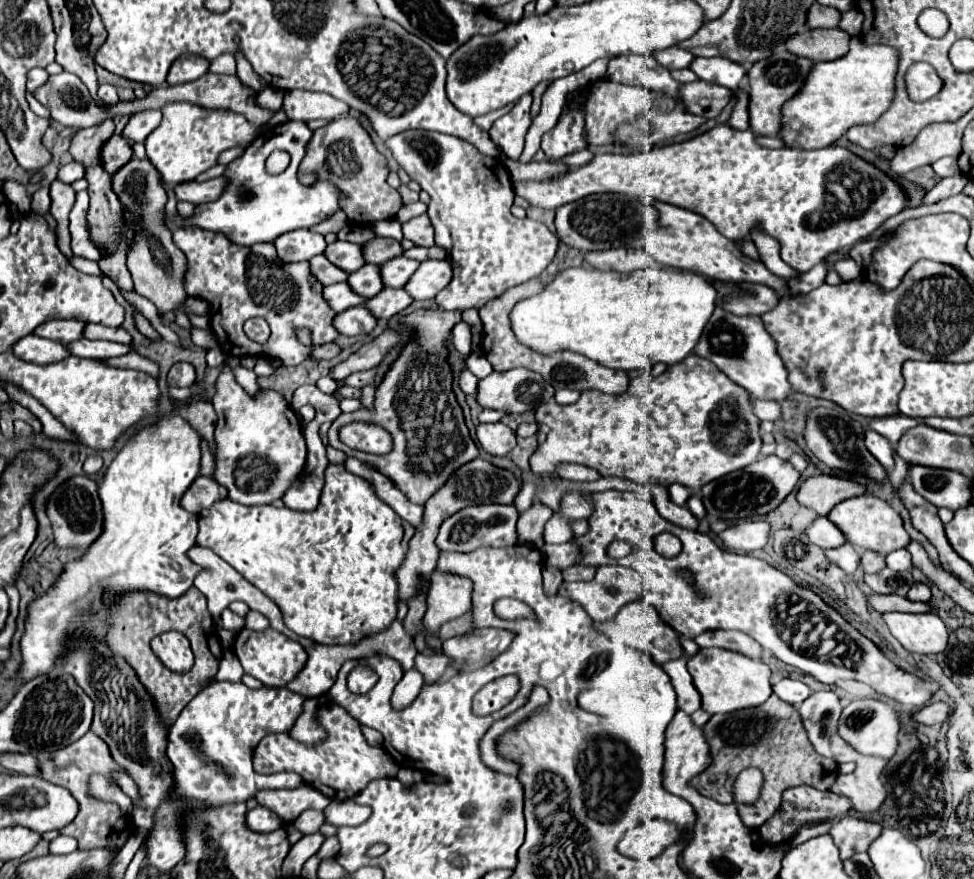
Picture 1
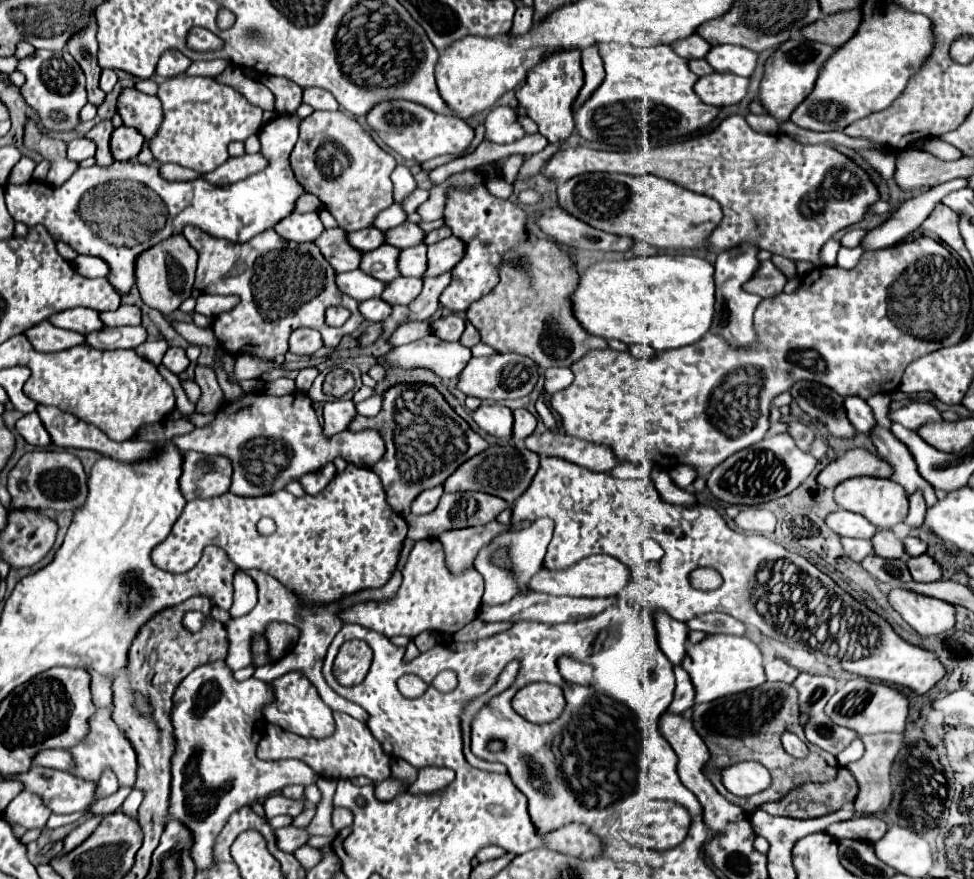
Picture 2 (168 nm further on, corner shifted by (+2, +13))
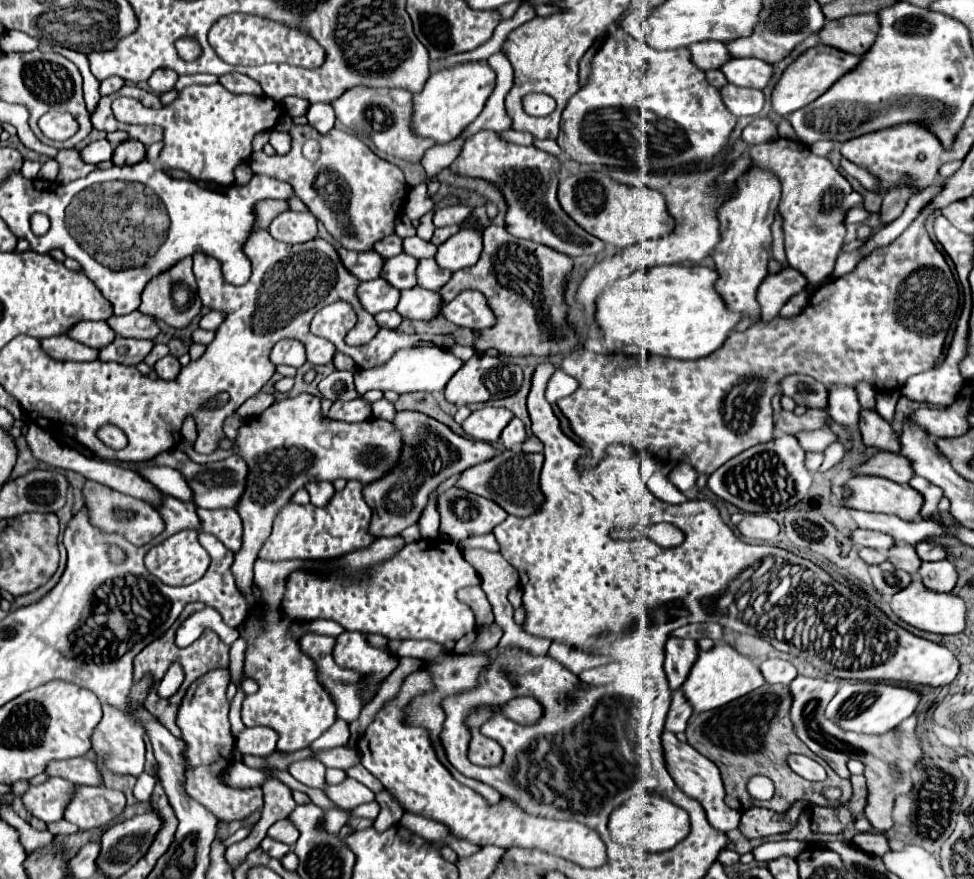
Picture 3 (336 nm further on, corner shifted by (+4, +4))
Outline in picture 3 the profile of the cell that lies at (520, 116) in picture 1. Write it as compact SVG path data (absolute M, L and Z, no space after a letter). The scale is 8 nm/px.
M481 130L465 140L461 154L451 164L457 174L485 178L501 188L505 200L509 204L505 222L507 230L525 240L533 240L537 244L549 246L561 254L571 258L601 254L605 250L605 242L585 232L579 224L575 224L557 202L557 184L559 184L559 160L535 146L519 146L503 140L499 132Z

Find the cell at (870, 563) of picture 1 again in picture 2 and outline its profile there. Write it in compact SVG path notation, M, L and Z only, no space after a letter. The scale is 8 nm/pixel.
M879 531L875 533L875 537L871 539L875 545L875 553L879 557L889 557L889 559L901 559L905 555L905 547L903 541L897 539L891 531Z

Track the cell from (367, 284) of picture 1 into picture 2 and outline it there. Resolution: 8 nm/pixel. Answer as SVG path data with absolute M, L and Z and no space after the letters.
M381 245L379 249L375 251L369 251L363 255L363 265L361 265L361 271L365 271L367 275L379 279L379 281L393 281L397 279L401 273L399 273L399 267L397 267L397 259L399 259L399 249L393 247L393 245Z

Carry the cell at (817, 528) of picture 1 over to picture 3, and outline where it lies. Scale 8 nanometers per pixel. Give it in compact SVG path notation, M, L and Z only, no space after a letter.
M857 528L851 532L851 542L857 544L857 546L867 546L867 548L875 548L875 550L883 550L887 552L895 540L883 532L875 532L875 530L863 530L863 528Z

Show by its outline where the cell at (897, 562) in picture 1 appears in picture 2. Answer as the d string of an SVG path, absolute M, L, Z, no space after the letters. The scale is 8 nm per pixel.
M905 537L903 543L907 545L907 555L915 557L915 555L923 555L927 551L927 543L921 541L919 537Z

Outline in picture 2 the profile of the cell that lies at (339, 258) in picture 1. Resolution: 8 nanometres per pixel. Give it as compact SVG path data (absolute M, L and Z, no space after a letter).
M377 227L361 229L355 233L349 233L347 239L351 241L351 245L355 245L355 249L363 249L367 253L367 251L373 251L385 243L385 231L381 231Z

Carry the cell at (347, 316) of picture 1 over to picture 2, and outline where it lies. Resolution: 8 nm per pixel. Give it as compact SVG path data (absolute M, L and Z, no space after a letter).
M371 299L371 301L363 301L359 305L359 311L363 313L363 317L367 321L383 321L391 315L391 305L387 305L383 299Z

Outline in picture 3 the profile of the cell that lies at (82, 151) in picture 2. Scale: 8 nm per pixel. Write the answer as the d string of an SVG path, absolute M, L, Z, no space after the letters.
M97 140L97 142L91 142L89 146L85 146L83 150L79 150L81 154L81 160L87 162L87 164L99 164L103 160L111 160L111 154L113 154L113 148L107 140Z

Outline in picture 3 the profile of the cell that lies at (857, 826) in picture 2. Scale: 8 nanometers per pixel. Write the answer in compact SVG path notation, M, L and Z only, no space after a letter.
M859 832L853 836L853 844L863 852L875 854L875 856L881 856L889 850L887 838L881 832Z

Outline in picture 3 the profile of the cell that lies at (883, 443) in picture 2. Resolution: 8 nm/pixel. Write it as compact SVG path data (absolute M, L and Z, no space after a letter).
M861 410L859 430L865 446L873 446L875 450L885 450L891 454L901 454L899 434L873 410Z

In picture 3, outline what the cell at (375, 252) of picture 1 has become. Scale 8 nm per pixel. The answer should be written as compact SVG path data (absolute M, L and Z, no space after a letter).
M409 236L403 240L403 252L413 258L433 258L437 252L437 246L433 246L427 240L421 240L417 236Z

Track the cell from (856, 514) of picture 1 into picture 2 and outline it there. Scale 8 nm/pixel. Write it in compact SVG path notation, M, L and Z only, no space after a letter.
M855 477L839 483L835 487L835 503L841 505L847 511L859 513L867 517L873 525L877 527L891 527L907 517L909 511L909 501L907 501L907 491L891 481L891 479L879 479L879 477Z

